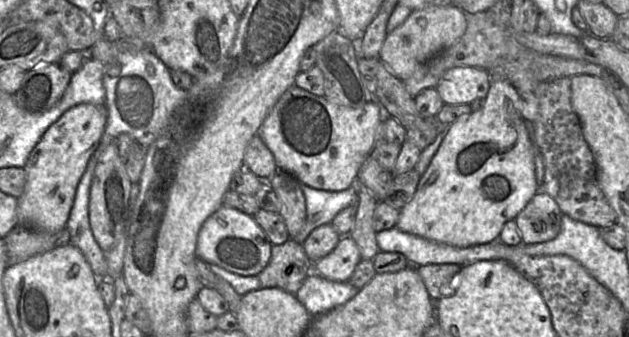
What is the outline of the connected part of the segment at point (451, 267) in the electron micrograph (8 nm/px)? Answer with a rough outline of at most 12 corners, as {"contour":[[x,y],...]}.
{"contour":[[456,264],[416,267],[433,301],[462,269]]}

